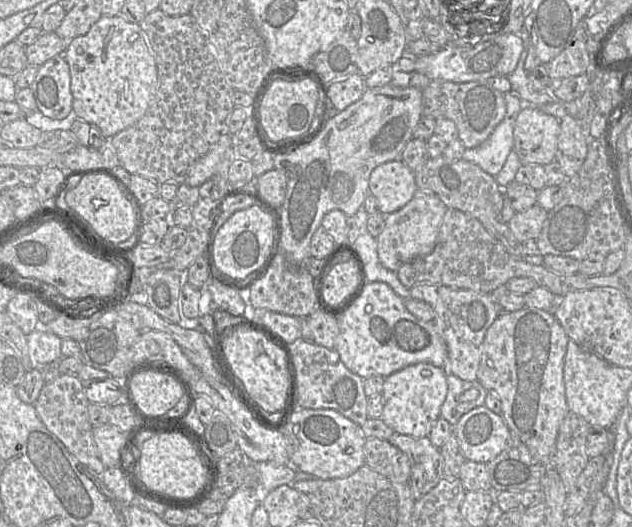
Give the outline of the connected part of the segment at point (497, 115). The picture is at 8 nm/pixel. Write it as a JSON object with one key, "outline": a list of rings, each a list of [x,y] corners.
{"outline":[[[442,79],[431,80],[422,90],[423,116],[445,117],[452,120],[458,129],[458,138],[466,148],[474,148],[484,142],[502,121],[506,112],[505,95],[495,89],[488,80],[452,82]]]}

